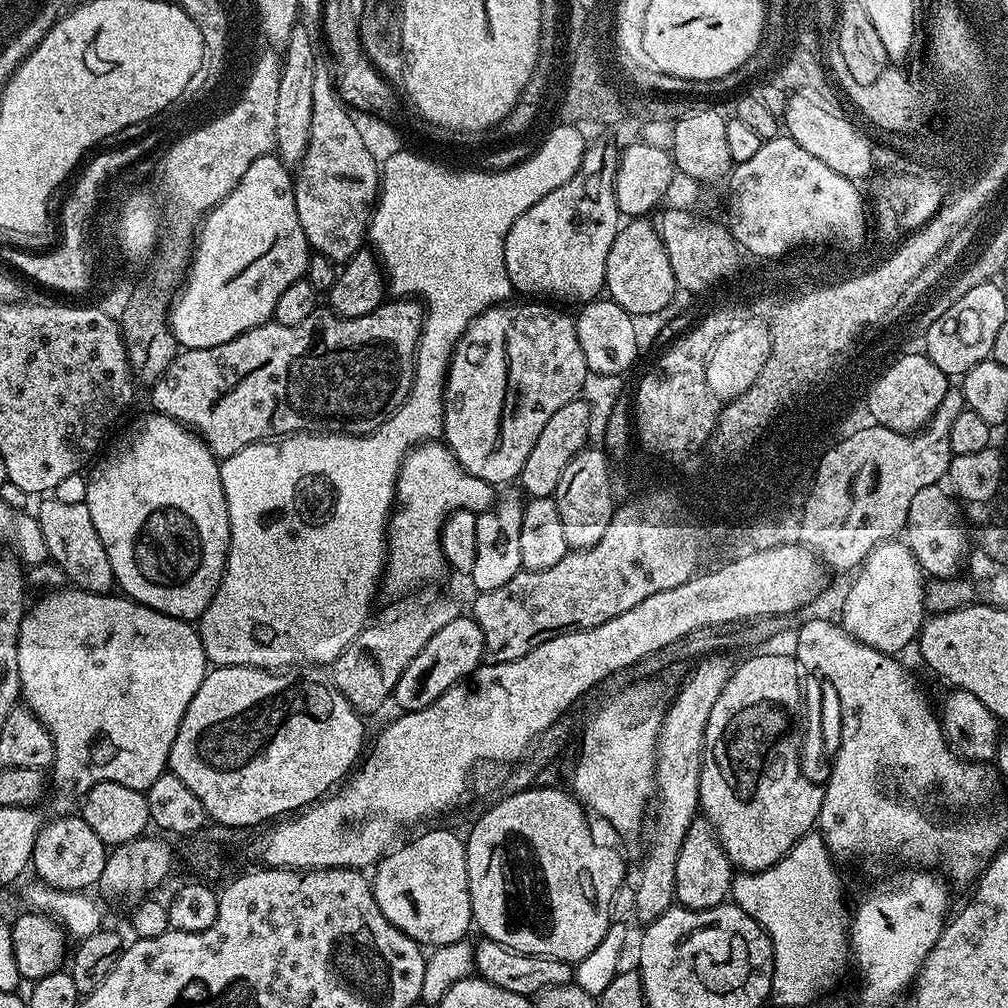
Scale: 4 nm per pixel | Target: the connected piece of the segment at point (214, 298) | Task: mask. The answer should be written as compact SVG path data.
M276 154L258 158L242 174L242 182L204 217L186 279L168 309L168 327L181 349L222 346L222 342L230 342L254 326L269 323L282 293L294 282L305 279L310 247L295 210L294 178L288 172L289 167Z

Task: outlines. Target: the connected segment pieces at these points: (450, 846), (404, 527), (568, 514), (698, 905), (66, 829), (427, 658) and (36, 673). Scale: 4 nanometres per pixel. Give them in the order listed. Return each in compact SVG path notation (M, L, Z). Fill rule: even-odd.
M436 828L433 832L422 833L417 840L412 840L409 844L402 844L391 854L385 855L371 873L370 883L374 902L378 902L378 910L382 910L386 919L395 928L402 930L402 934L406 934L421 946L453 944L465 939L469 935L468 928L473 927L465 841L461 837L459 840L454 833L447 832L444 828Z
M425 442L408 450L396 479L396 505L386 533L386 568L389 573L400 572L400 577L396 580L400 594L416 590L419 584L424 584L427 580L434 579L440 571L445 571L440 531L446 518L457 510L483 510L489 507L494 500L492 492L493 485L468 473L456 461L447 444Z
M585 446L580 449L580 453L574 458L570 458L570 462L566 466L566 470L562 470L562 478L558 478L558 486L556 487L555 501L558 506L558 518L562 522L562 531L566 533L566 542L569 549L589 548L594 546L602 538L602 534L606 534L606 526L610 526L610 518L614 511L614 503L612 504L612 476L608 473L610 461L599 447Z
M697 818L686 830L686 838L682 838L682 848L678 850L678 866L674 869L676 883L675 903L681 908L690 910L706 910L716 908L729 899L732 891L734 869L728 856L716 837L708 820Z
M83 815L64 816L61 820L52 820L43 825L34 842L31 871L36 871L35 879L49 888L61 888L64 892L88 890L99 885L102 878L102 866L106 866L109 849L86 826Z
M457 614L453 620L446 622L420 653L406 666L402 678L398 678L396 688L392 692L394 704L400 707L401 713L417 712L433 704L446 690L468 679L485 659L482 630L478 622L468 614Z
M64 586L41 596L44 597L33 608L31 605L30 610L25 611L18 634L18 678L23 703L44 723L56 747L56 758L50 769L51 783L53 780L60 792L70 791L72 784L77 784L79 791L85 793L98 782L118 782L122 786L130 786L130 790L147 793L148 788L154 786L154 778L158 778L167 769L170 746L174 746L174 734L178 734L182 714L186 714L190 698L194 698L198 686L202 686L202 678L210 671L210 661L204 653L199 631L187 620L155 612L153 608L138 604L120 594L84 592L75 586Z

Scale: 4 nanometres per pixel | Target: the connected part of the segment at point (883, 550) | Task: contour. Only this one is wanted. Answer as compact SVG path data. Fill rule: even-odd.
M899 539L887 540L879 544L866 557L862 567L855 573L856 581L849 583L845 609L842 610L842 626L858 642L870 646L879 652L900 654L908 643L920 635L920 626L926 619L926 576L921 571L914 554L908 545Z

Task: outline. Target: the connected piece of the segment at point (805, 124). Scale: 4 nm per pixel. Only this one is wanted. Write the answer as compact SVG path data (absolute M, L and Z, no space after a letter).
M791 95L787 97L782 128L794 142L798 142L798 146L802 146L802 150L814 154L814 158L826 162L830 170L838 170L838 174L842 174L850 181L860 182L860 179L871 170L872 160L874 164L873 145L867 145L864 140L860 140L860 137L856 136L843 120L828 115L826 110L818 110L816 104L809 103L808 97Z

